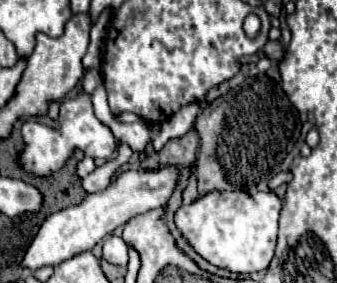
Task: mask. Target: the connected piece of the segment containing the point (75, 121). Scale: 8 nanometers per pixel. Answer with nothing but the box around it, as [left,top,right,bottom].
[19,94,117,176]

